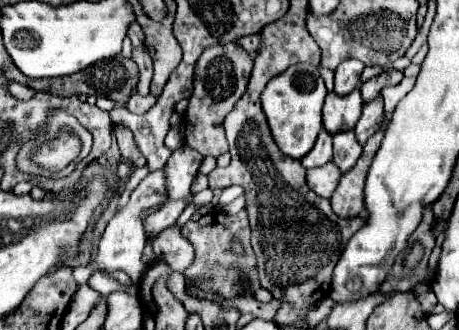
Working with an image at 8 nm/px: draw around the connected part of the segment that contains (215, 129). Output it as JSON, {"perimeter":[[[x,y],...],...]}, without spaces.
{"perimeter":[[[235,43],[209,47],[199,57],[195,65],[195,91],[189,99],[189,107],[185,111],[183,121],[187,127],[187,135],[185,135],[187,145],[199,151],[203,157],[207,155],[219,157],[221,153],[227,153],[223,119],[235,107],[235,103],[243,97],[247,89],[249,73],[251,73],[251,55],[239,49]]]}

